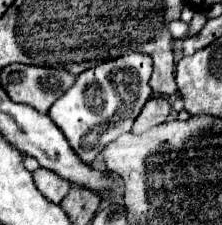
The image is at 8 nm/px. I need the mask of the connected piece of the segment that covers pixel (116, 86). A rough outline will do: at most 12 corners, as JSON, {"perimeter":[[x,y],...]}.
{"perimeter":[[151,56],[79,74],[49,118],[85,164],[131,132]]}

